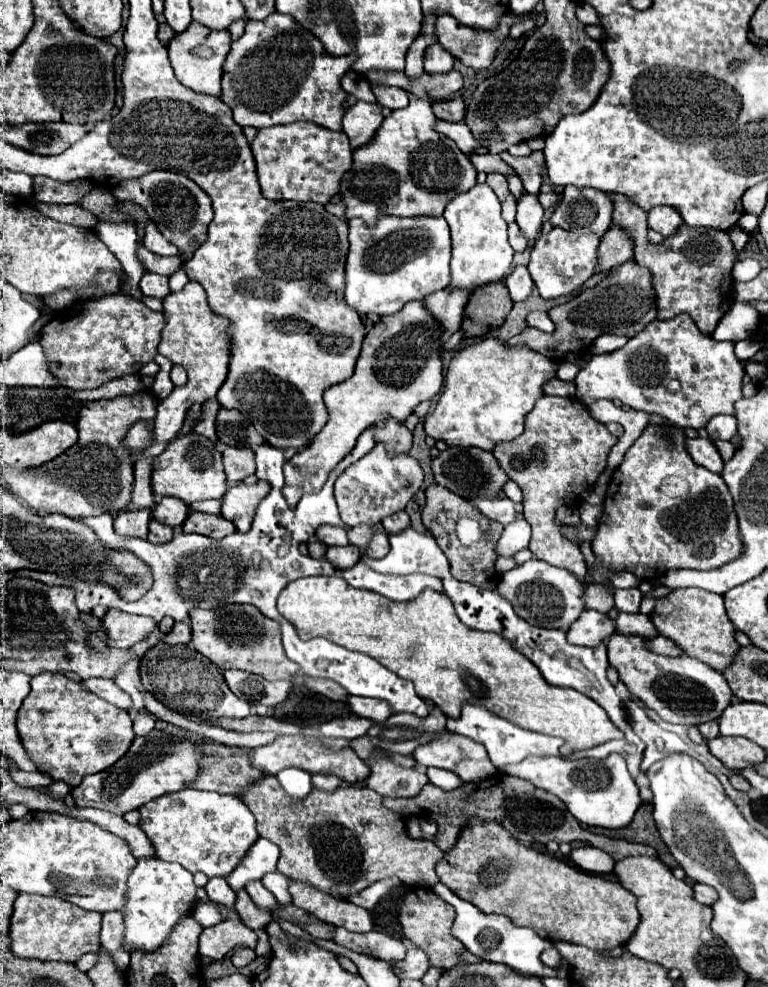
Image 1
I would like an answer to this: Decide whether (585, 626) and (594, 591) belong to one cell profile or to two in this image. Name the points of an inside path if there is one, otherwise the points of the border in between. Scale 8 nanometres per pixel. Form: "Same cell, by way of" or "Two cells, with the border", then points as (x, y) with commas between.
Two cells, with the border (585, 609), (596, 610), (600, 611), (600, 613), (607, 614)

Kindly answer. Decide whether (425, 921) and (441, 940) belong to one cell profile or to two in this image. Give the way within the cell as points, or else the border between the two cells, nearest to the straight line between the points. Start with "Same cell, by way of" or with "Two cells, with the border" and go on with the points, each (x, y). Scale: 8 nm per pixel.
Same cell, by way of (430, 934)

